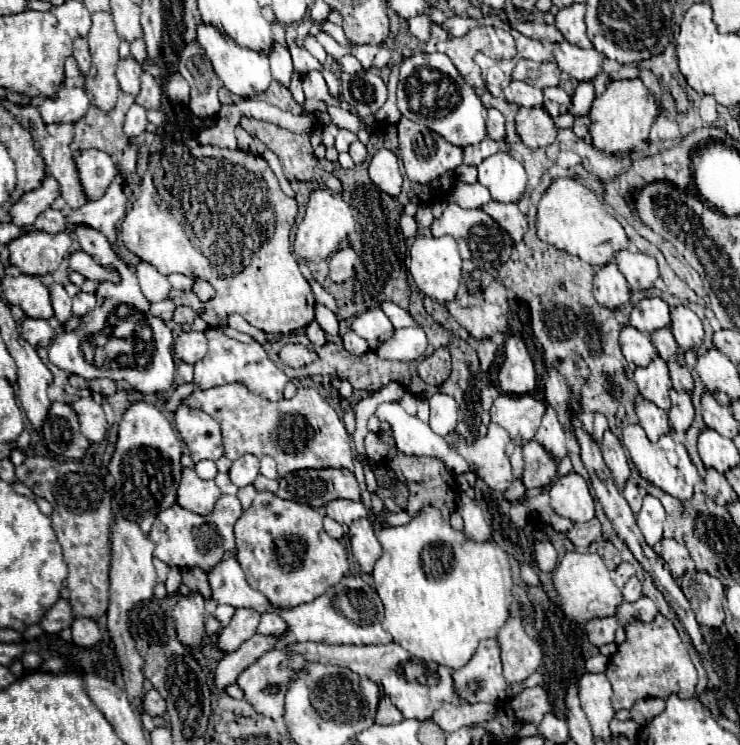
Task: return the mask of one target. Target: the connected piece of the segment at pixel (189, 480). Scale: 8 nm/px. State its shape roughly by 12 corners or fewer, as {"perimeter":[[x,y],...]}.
{"perimeter":[[182,470],[178,500],[182,508],[208,516],[222,492],[214,480]]}

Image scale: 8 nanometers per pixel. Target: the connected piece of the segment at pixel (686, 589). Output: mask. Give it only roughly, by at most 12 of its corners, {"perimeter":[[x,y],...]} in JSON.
{"perimeter":[[696,570],[680,578],[700,626],[720,628],[724,586]]}

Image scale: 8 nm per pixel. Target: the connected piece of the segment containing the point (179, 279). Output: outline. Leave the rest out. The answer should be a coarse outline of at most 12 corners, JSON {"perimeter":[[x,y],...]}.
{"perimeter":[[170,274],[172,288],[192,290],[194,278],[182,274]]}

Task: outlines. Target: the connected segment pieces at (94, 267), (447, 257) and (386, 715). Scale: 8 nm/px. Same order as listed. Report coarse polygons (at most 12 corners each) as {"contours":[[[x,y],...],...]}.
{"contours":[[[86,252],[68,256],[68,272],[102,282],[118,280],[116,272],[98,266]],[[418,236],[408,270],[422,294],[456,300],[462,258],[452,236]],[[382,698],[378,704],[374,722],[396,724],[404,716]]]}

